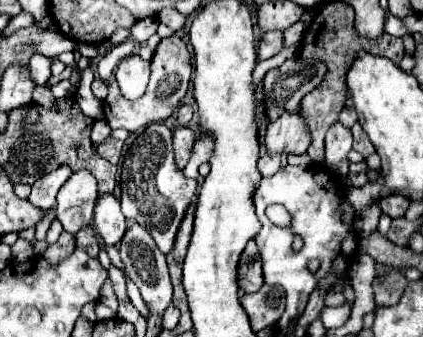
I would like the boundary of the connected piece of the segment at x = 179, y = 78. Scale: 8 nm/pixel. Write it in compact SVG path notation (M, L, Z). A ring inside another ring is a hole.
M179 35L161 39L161 43L155 49L155 55L151 59L150 68L151 75L147 91L143 93L143 97L139 97L135 101L121 97L119 85L113 79L109 81L109 95L103 103L103 111L105 111L105 119L109 121L111 129L123 127L127 131L137 131L137 129L149 127L151 123L165 121L179 107L179 103L185 97L185 91L189 87L189 79L191 79L191 55L189 55L189 49L183 43L183 39Z

